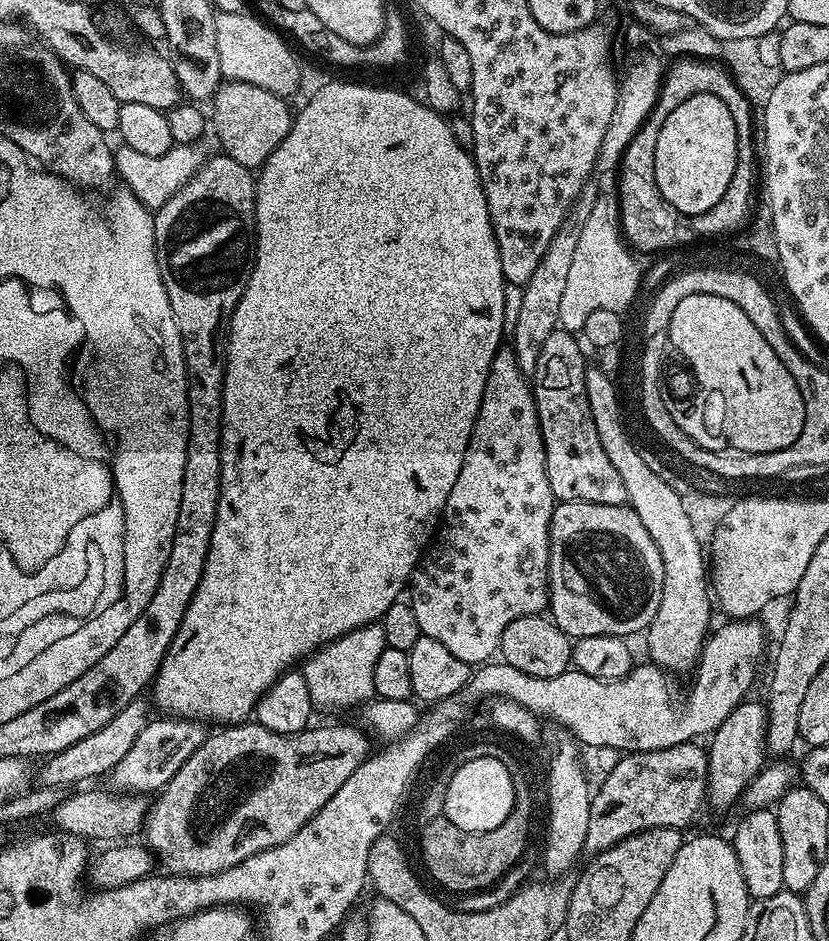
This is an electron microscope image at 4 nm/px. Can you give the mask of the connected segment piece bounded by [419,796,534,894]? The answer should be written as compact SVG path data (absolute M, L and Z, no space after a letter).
M520 796L520 804L514 802L506 822L489 832L471 832L462 830L462 826L454 826L441 814L438 818L427 821L419 829L420 856L424 859L424 868L436 879L439 887L453 894L475 893L477 890L491 888L503 878L510 869L519 862L528 848L528 827L532 824L534 800L524 800Z

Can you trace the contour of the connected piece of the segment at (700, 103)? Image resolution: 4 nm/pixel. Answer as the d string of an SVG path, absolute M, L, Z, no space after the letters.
M694 94L660 124L658 142L654 146L654 178L662 198L684 218L704 214L722 202L726 186L730 186L730 178L734 178L736 164L738 134L734 130L734 118L730 118L730 110L726 110L726 102L722 102L722 98L714 98L714 94Z

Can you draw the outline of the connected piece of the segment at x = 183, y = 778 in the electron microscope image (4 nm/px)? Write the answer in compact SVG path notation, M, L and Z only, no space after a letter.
M241 722L221 727L213 736L211 733L190 754L178 774L160 789L156 804L154 800L148 809L142 836L159 867L161 864L164 867L161 869L173 876L209 876L230 870L230 866L238 866L238 862L246 862L246 858L278 846L286 838L294 838L370 755L369 737L363 731L360 733L348 724L316 727L309 726L294 734L278 734L255 722Z

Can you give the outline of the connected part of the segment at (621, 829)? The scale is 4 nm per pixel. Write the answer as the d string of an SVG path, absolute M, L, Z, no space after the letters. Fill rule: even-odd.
M689 742L649 752L629 752L604 776L592 794L590 826L584 856L591 858L618 842L652 828L687 830L706 808L708 754L699 743ZM700 747L700 748L699 748Z

